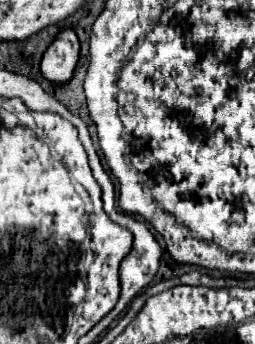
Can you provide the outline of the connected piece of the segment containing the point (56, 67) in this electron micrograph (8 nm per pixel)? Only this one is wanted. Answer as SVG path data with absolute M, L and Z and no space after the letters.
M62 30L42 56L40 72L52 84L68 84L80 60L80 42L74 30Z

